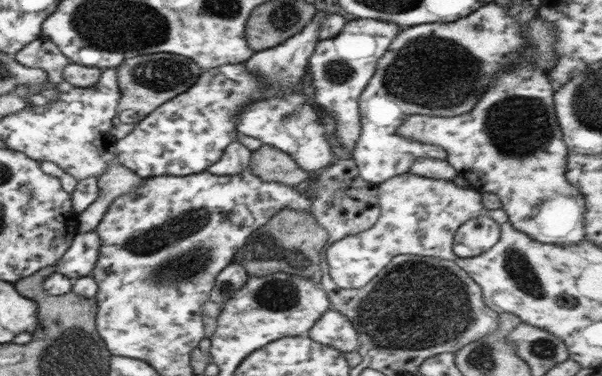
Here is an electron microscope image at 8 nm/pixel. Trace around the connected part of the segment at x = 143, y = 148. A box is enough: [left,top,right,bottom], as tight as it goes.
[115,62,273,178]

